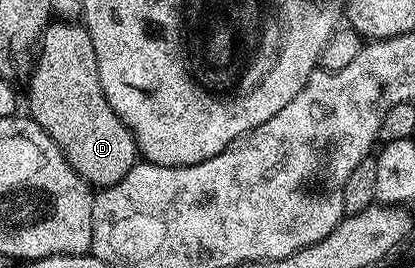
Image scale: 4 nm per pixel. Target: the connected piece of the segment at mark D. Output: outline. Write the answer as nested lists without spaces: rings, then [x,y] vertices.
[[[73,20],[50,21],[41,36],[36,54],[37,63],[34,64],[33,75],[29,78],[28,113],[33,121],[38,122],[52,136],[55,144],[64,152],[71,168],[75,168],[77,175],[88,182],[90,187],[104,188],[123,180],[123,176],[127,176],[127,172],[131,172],[131,168],[139,161],[137,140],[105,98],[99,80],[95,44],[91,42],[88,30]]]

